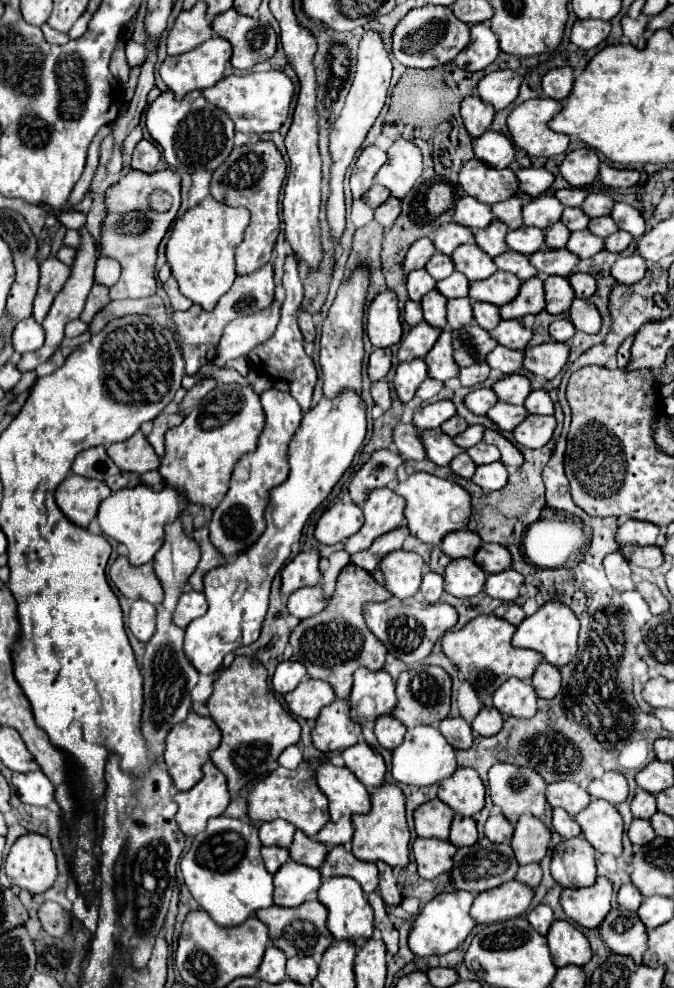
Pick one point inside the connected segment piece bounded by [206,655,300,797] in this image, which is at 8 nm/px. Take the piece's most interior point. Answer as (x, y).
(255, 728)

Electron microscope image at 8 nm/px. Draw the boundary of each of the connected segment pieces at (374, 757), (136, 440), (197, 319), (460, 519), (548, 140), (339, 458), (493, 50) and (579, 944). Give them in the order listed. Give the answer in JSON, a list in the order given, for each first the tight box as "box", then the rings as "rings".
[{"box":[342,741,386,791],"rings":[[[358,741],[356,745],[346,747],[342,751],[342,757],[344,757],[346,767],[362,781],[362,785],[368,791],[384,783],[384,773],[386,773],[384,759],[366,741]]]},{"box":[108,431,160,475],"rings":[[[136,431],[136,435],[132,435],[128,441],[112,443],[108,447],[108,455],[120,471],[132,471],[138,475],[158,469],[160,465],[158,455],[152,451],[152,445],[146,441],[142,431]]]},{"box":[174,263,274,375],"rings":[[[266,263],[252,275],[238,277],[232,285],[232,289],[220,297],[220,301],[216,303],[216,307],[212,311],[204,311],[200,305],[192,305],[188,311],[176,311],[174,321],[176,321],[178,333],[180,333],[180,345],[182,345],[182,355],[186,361],[186,373],[194,375],[204,363],[208,363],[216,357],[216,347],[220,343],[224,327],[232,319],[256,313],[256,311],[268,307],[268,303],[272,303],[272,299],[274,299],[274,271],[272,271],[272,263]]]},{"box":[394,473,470,547],"rings":[[[412,473],[412,475],[408,475],[406,481],[398,483],[394,487],[394,491],[406,499],[404,517],[408,521],[410,535],[418,537],[426,545],[432,545],[432,547],[438,545],[446,533],[464,529],[468,523],[470,495],[466,489],[462,489],[460,485],[456,485],[448,479],[440,479],[430,473]]]},{"box":[506,99,568,157],"rings":[[[528,99],[514,107],[506,119],[510,137],[516,147],[532,157],[554,157],[568,149],[568,137],[548,129],[546,119],[554,117],[562,105],[554,99]]]},{"box":[184,391,366,673],"rings":[[[344,391],[334,401],[322,399],[302,417],[300,427],[288,445],[290,475],[284,485],[278,485],[270,491],[264,533],[234,561],[220,565],[204,575],[208,611],[186,627],[184,639],[186,657],[200,673],[216,673],[222,667],[226,653],[242,645],[250,645],[258,639],[264,615],[268,611],[268,593],[274,575],[290,557],[292,545],[298,543],[310,513],[330,495],[334,485],[352,465],[364,435],[366,409],[362,405],[362,397],[358,397],[354,391]]]},{"box":[454,23,500,71],"rings":[[[476,23],[470,27],[472,37],[466,49],[462,49],[454,63],[466,71],[482,71],[486,69],[500,53],[498,37],[486,23]]]},{"box":[546,921,592,967],"rings":[[[554,921],[546,939],[556,967],[566,967],[566,965],[582,967],[592,959],[592,949],[588,945],[588,939],[568,921]]]}]

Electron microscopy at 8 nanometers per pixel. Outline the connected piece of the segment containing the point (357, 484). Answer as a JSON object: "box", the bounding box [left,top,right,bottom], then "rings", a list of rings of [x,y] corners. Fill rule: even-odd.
{"box":[348,451,404,505],"rings":[[[374,451],[372,457],[358,469],[358,473],[348,485],[352,501],[356,505],[362,505],[374,489],[396,485],[396,469],[402,463],[404,461],[400,461],[400,457],[394,451]]]}

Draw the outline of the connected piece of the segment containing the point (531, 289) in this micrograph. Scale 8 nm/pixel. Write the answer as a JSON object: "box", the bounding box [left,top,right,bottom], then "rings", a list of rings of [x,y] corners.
{"box":[500,275,544,319],"rings":[[[536,275],[520,285],[516,299],[500,307],[502,319],[518,319],[528,313],[540,313],[544,309],[544,285],[542,279]]]}

